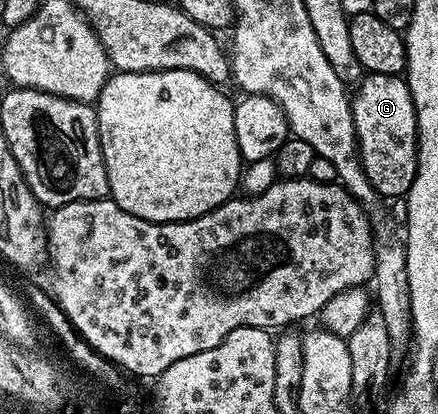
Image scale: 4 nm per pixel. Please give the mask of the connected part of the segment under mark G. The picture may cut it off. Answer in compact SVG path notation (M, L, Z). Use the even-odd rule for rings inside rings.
M365 73L355 90L350 98L352 119L366 180L370 180L377 195L407 195L414 173L414 100L407 81L398 74Z

